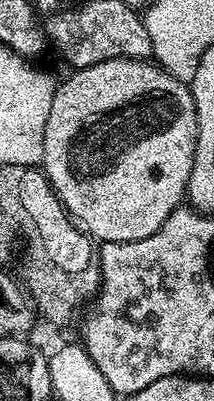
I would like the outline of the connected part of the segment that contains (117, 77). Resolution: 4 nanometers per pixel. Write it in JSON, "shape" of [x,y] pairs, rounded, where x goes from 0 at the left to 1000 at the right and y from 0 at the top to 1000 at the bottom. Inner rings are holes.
{"shape":[[[589,140],[519,145],[444,165],[364,170],[318,182],[304,202],[266,209],[266,232],[238,254],[238,284],[220,284],[220,314],[201,334],[201,429],[299,511],[304,526],[439,601],[453,603],[631,603],[687,594],[780,554],[780,544],[827,519],[850,516],[874,489],[893,414],[921,362],[921,287],[911,254],[879,207],[836,202],[766,170],[696,150],[617,150]]]}

